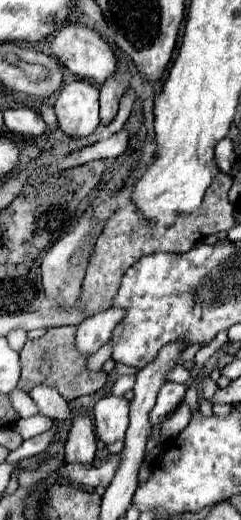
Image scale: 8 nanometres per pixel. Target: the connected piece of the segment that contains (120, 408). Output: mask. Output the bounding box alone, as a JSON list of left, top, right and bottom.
[94,398,128,444]

